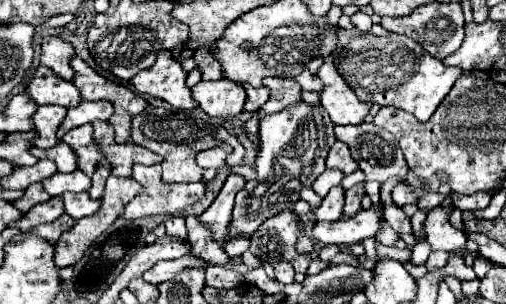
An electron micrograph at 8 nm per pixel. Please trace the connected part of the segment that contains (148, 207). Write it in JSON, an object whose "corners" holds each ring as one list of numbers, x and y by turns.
{"corners":[[160,164,134,166,132,178,142,186,142,190,126,204,124,218,136,220,154,214,176,214,204,196,204,182,166,184,160,180,160,174]]}

